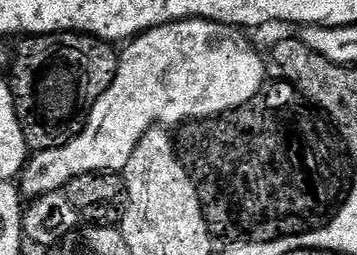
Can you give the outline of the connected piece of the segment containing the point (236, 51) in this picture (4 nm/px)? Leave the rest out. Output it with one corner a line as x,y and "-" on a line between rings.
180,19
177,23
167,23
137,35
125,46
128,47
125,51
119,52
120,64
114,81
110,81
106,93
98,97
88,114
88,122
80,128
80,134
75,135
66,145
35,152
24,164
18,179
21,196
31,201
46,193
63,192
70,180
86,173
123,172
138,141
142,141
151,127
211,119
214,115
222,115
235,107
246,105
246,101
265,90
266,82
264,63
259,53
240,35
243,34
237,28
227,27
225,23
212,23
209,19

